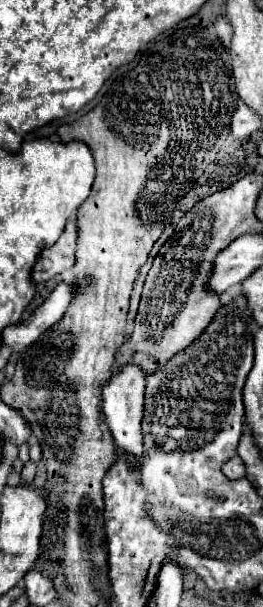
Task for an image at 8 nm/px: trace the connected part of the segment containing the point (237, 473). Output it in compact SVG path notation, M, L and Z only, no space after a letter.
M236 455L236 457L232 457L228 463L224 463L224 475L228 477L228 479L242 479L242 477L246 477L246 469L244 469L244 461Z

